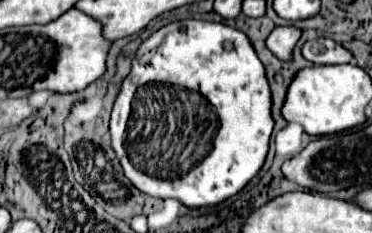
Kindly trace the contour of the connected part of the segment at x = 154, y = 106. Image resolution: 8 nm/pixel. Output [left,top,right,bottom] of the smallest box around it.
[110,19,272,209]

